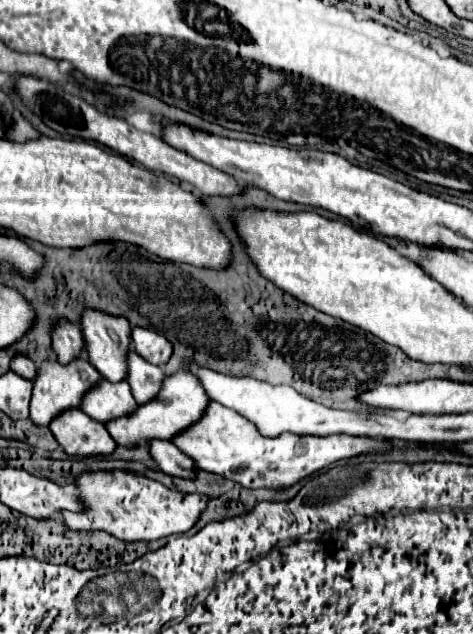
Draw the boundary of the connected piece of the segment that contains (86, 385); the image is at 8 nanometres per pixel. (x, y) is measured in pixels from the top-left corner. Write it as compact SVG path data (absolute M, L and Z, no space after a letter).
M56 355L48 357L38 365L38 373L32 389L32 401L30 401L30 419L36 425L48 425L58 413L80 407L82 395L98 381L100 381L100 373L96 371L96 367L92 367L86 355L84 359L72 359L72 363L66 363L66 365L60 363Z

